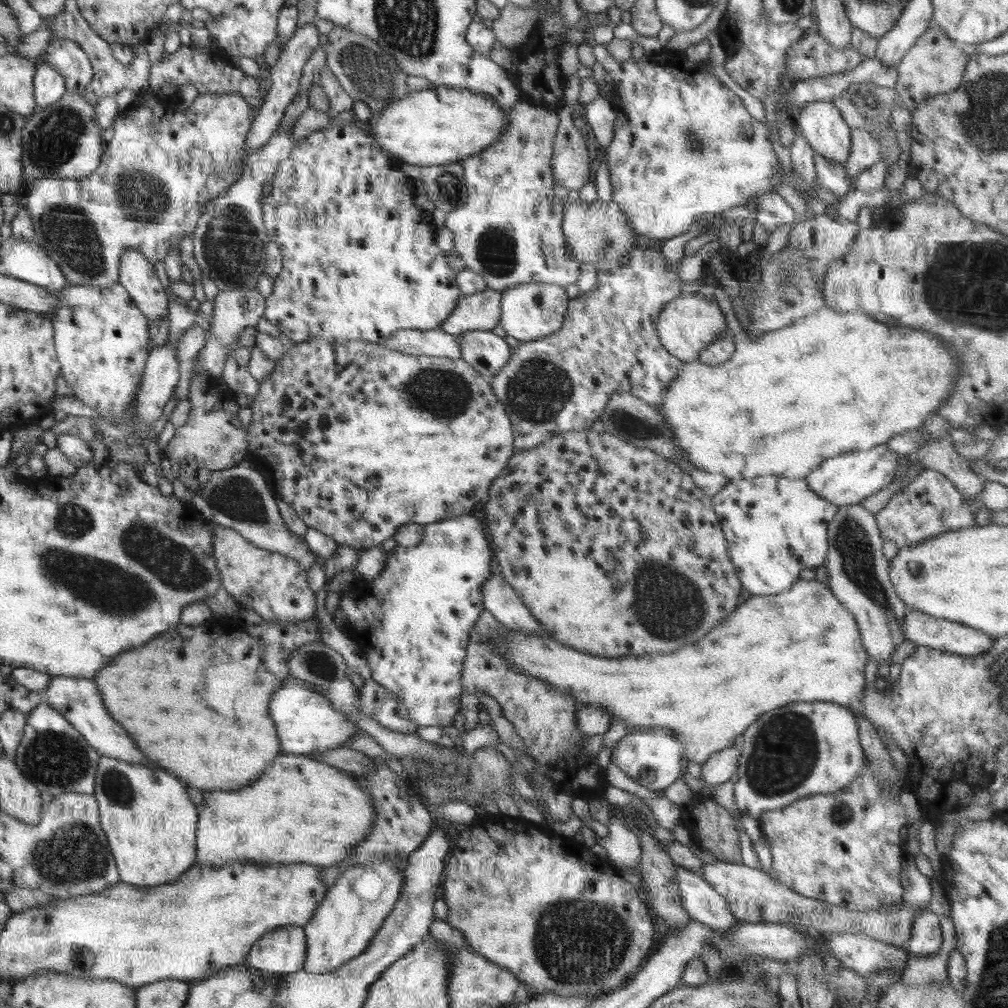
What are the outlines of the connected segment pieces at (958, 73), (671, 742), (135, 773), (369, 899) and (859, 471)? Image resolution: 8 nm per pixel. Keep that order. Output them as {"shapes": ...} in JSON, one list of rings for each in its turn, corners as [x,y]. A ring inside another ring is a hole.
{"shapes":[[[[930,26],[924,34],[918,36],[908,52],[897,66],[897,81],[895,89],[903,107],[910,112],[916,110],[917,104],[926,97],[946,94],[956,90],[961,85],[963,74],[969,57],[963,53],[962,46],[944,34],[941,28]]],[[[668,727],[638,728],[624,736],[613,748],[610,761],[629,779],[654,791],[664,791],[682,776],[684,766],[682,743]]],[[[102,755],[94,795],[99,804],[99,823],[117,859],[122,882],[143,887],[168,885],[190,869],[190,864],[194,862],[198,810],[192,804],[192,796],[185,784],[171,772]]],[[[375,856],[362,865],[365,873],[354,880],[356,894],[352,894],[352,870],[346,870],[342,878],[338,877],[338,882],[328,888],[328,894],[312,920],[303,928],[308,938],[305,972],[318,975],[334,973],[367,948],[401,893],[408,863],[408,858],[405,862],[390,862]]],[[[879,444],[862,451],[850,451],[822,461],[804,479],[810,490],[830,503],[840,505],[861,504],[864,499],[891,483],[902,454]]]]}

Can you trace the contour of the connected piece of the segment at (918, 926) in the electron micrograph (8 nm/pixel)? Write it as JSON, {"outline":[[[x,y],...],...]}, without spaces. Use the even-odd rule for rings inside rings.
{"outline":[[[924,909],[914,917],[911,935],[905,944],[910,955],[931,955],[940,950],[943,932],[939,919],[939,916],[928,909]]]}

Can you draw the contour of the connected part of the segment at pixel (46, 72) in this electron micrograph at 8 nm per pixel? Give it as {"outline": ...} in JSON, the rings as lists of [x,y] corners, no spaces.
{"outline":[[[48,64],[38,65],[33,85],[38,106],[43,107],[56,104],[65,96],[68,89],[65,85],[65,77]]]}

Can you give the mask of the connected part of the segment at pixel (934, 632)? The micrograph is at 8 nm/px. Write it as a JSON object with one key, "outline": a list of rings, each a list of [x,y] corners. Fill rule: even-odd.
{"outline":[[[908,610],[901,622],[901,631],[906,642],[952,654],[982,654],[993,645],[990,634],[920,611]]]}

